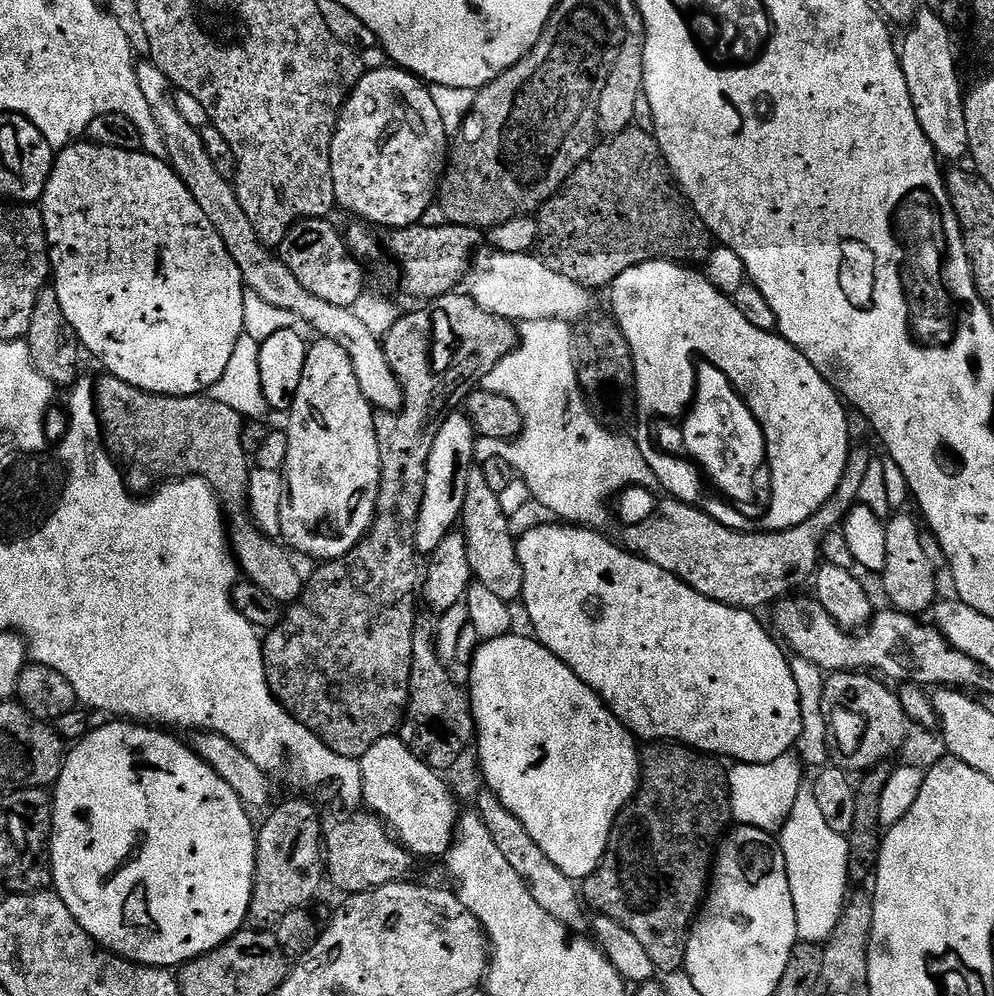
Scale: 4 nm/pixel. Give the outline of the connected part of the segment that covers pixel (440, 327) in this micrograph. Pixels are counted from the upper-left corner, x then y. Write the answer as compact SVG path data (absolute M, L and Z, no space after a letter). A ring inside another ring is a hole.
M453 290L447 292L445 296L440 296L437 300L431 301L430 306L420 306L417 312L405 311L400 320L394 322L394 326L390 326L390 330L382 338L382 343L386 354L386 362L390 362L390 370L394 370L404 395L404 406L401 411L395 414L376 416L376 437L378 438L378 454L380 455L380 492L384 496L384 500L378 500L376 503L376 519L372 521L372 526L366 535L356 543L354 550L350 550L337 560L321 563L317 567L320 569L312 577L310 575L307 577L306 587L300 599L287 605L280 625L271 629L263 637L266 678L274 698L295 720L302 722L302 726L309 728L325 746L334 750L337 757L343 758L345 761L359 761L376 742L393 735L397 731L395 728L399 724L403 725L405 723L408 710L408 691L410 690L410 666L414 654L414 630L418 619L416 600L418 604L418 585L422 580L421 565L420 568L416 565L416 559L418 559L416 523L418 522L418 514L422 510L422 494L426 490L426 466L430 458L430 446L434 446L434 438L440 429L440 421L444 419L446 409L449 407L449 405L447 406L448 396L452 396L456 392L455 384L472 384L475 380L476 383L483 381L484 377L490 374L490 370L494 370L494 366L498 366L498 362L502 362L502 358L509 356L518 347L518 328L511 320L498 317L496 314L482 309L474 298L463 291ZM448 348L452 348L452 368L448 368Z

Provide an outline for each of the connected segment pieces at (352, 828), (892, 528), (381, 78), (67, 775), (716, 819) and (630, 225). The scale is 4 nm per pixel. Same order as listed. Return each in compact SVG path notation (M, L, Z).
M353 815L353 820L344 820L326 832L326 872L344 894L370 892L374 888L403 881L414 862L413 854L390 835L379 816L360 815Z
M904 514L893 515L886 524L886 566L882 573L884 592L888 595L889 602L892 603L889 605L895 611L907 612L909 614L924 614L938 600L938 595L936 596L936 568L932 565L932 560L928 557L927 550L924 549L924 540L920 537L919 530L916 529L917 517L915 515L913 515L914 517L900 515Z
M399 66L365 71L356 87L349 92L348 100L340 111L340 120L330 146L337 205L377 229L395 230L418 224L422 214L426 214L428 207L437 199L449 155L450 138L434 106L429 85Z
M112 722L112 723L116 723L116 724L104 724L104 725L102 725L102 726L101 726L101 728L100 728L100 725L99 725L99 726L96 726L96 727L93 727L93 729L92 729L92 731L91 731L91 732L87 732L87 733L86 733L86 735L85 735L85 736L84 736L84 737L82 737L82 739L80 739L80 740L78 740L78 741L75 741L75 743L73 743L73 744L72 744L72 745L71 745L71 748L70 748L70 751L69 751L69 752L68 752L68 753L67 753L67 755L65 755L65 758L64 758L64 765L63 765L63 766L62 766L62 774L61 774L61 775L60 775L60 776L59 776L59 778L57 778L57 780L56 780L56 782L55 782L55 785L54 785L54 795L53 795L53 796L52 796L52 843L51 843L51 845L50 845L50 855L51 855L51 857L52 857L52 883L53 883L53 885L54 885L54 891L55 891L55 893L56 893L56 895L57 895L57 896L60 896L60 897L61 897L61 898L62 898L62 902L66 902L66 910L70 910L70 914L74 914L74 918L75 918L75 919L76 919L76 920L77 920L77 922L78 922L78 923L80 923L80 925L81 925L81 926L82 926L82 930L86 930L86 934L90 934L90 935L91 935L91 936L92 936L92 938L93 938L93 940L95 940L95 941L96 941L96 943L97 943L97 944L99 944L99 945L100 945L100 947L101 947L101 948L103 948L103 949L105 949L105 950L107 950L107 951L110 951L110 952L113 952L113 954L114 954L114 955L115 955L115 956L121 956L121 958L122 958L122 959L124 959L124 960L130 960L130 961L133 961L133 962L135 962L135 963L136 963L136 964L137 964L137 965L140 965L140 966L147 966L147 967L149 967L149 968L167 968L167 969L169 969L169 970L176 970L176 969L179 969L179 968L180 968L180 967L181 967L181 966L183 966L183 965L185 965L185 964L187 964L187 963L188 963L188 961L190 961L190 960L193 960L193 959L194 959L194 958L198 958L198 957L199 957L199 956L201 956L201 955L202 955L202 954L206 954L206 953L207 953L207 952L209 952L209 951L210 951L210 950L214 950L214 949L215 949L215 948L217 948L217 947L218 947L218 946L222 946L222 945L223 945L223 944L225 944L225 943L226 943L226 942L227 942L227 941L228 941L228 939L230 939L230 938L231 938L231 937L232 937L232 936L235 936L235 935L236 935L236 933L237 933L237 932L239 932L239 931L241 931L241 929L243 929L243 928L244 928L244 927L245 927L245 924L244 924L244 920L245 920L245 921L247 921L247 920L248 920L248 919L249 919L249 915L248 915L248 911L249 911L249 910L250 910L250 902L251 902L251 901L252 901L252 891L253 891L253 890L254 890L254 874L255 874L255 873L256 873L256 833L257 833L257 829L256 829L256 828L255 828L255 827L254 827L254 824L253 824L253 828L252 828L252 820L251 820L251 818L250 818L250 817L248 817L248 815L250 815L250 812L249 812L249 809L248 809L248 808L247 808L247 807L246 807L246 806L245 806L245 804L244 804L244 803L242 803L242 801L241 801L241 800L240 800L240 799L239 799L239 798L238 798L238 794L237 794L237 793L236 793L236 792L235 792L235 791L234 791L234 789L233 789L233 788L231 788L231 787L230 787L230 785L228 785L228 784L227 784L227 783L226 783L226 782L225 782L225 781L224 781L224 780L223 780L223 778L222 778L222 777L221 777L221 776L220 776L220 775L219 775L219 774L218 774L218 773L216 773L216 772L215 772L215 770L214 770L214 769L213 769L213 768L211 768L211 766L209 766L209 765L208 765L208 763L207 763L207 762L206 762L206 761L205 761L205 760L204 760L204 759L202 759L202 758L201 758L201 756L199 756L199 755L198 755L198 753L197 753L197 752L196 752L196 751L195 751L195 750L193 750L193 748L191 748L191 746L189 746L189 745L188 745L188 744L187 744L187 743L185 743L185 741L184 741L184 744L183 744L183 742L182 742L182 741L180 741L180 740L179 740L179 738L178 738L178 737L176 737L176 736L171 736L171 734L170 734L170 733L168 733L168 732L164 732L164 731L168 731L168 730L161 730L161 729L160 729L160 728L159 728L159 727L156 727L156 726L145 726L145 725L144 725L144 724L143 724L143 723L140 723L140 722Z
M652 742L643 749L640 758L640 786L636 789L634 803L621 810L620 816L616 820L616 825L612 828L612 833L608 839L608 849L604 851L604 856L600 859L600 865L594 872L583 881L582 896L589 909L597 908L595 911L606 918L612 918L618 922L618 926L626 926L638 942L642 942L642 947L646 949L646 954L650 954L650 962L654 962L657 973L680 972L684 966L684 951L688 945L688 933L690 925L695 921L702 905L704 897L710 887L710 869L714 864L716 849L722 837L729 831L733 823L732 799L728 793L728 777L725 769L720 769L717 761L712 758L705 759L701 753L675 742Z
M635 126L597 143L571 178L545 202L538 213L538 223L538 252L543 261L589 290L607 289L618 274L626 274L626 270L651 260L675 260L685 266L703 265L714 247L712 233L681 192L655 135Z

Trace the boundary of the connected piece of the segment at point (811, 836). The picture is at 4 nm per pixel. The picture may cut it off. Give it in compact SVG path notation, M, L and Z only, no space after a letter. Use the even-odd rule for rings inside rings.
M805 786L801 788L794 810L778 833L778 843L786 862L790 898L794 898L796 935L803 943L823 945L838 926L850 896L847 835L830 830L830 822L826 822L814 790Z

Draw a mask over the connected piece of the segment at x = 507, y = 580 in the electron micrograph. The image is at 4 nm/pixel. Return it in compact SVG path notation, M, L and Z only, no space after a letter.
M473 467L468 476L466 498L462 502L459 527L466 538L470 570L475 583L486 586L498 598L509 602L519 601L524 595L524 571L516 553L517 537L508 529L510 517L503 512L499 492L486 486L483 467Z

